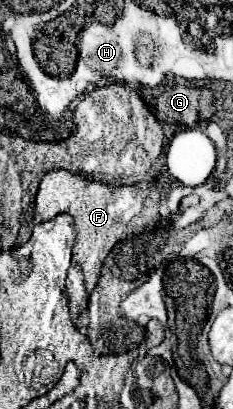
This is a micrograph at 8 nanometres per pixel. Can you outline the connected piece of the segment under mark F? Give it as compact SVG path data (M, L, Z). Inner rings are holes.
M163 147L161 155L157 157L157 161L153 163L153 167L149 171L147 181L143 181L139 185L109 187L105 183L95 183L91 179L85 179L81 175L73 175L73 173L63 171L63 169L49 171L39 183L39 191L37 191L37 199L35 199L34 224L49 221L59 213L69 213L75 219L77 239L75 239L69 275L67 275L67 297L69 297L71 319L79 317L77 325L80 332L86 337L89 323L91 323L89 296L91 297L90 293L93 293L93 289L99 281L101 265L103 265L105 257L109 255L109 251L113 249L115 243L119 243L121 239L127 239L135 233L133 231L133 219L135 217L183 217L181 211L179 211L181 201L193 189L181 185L169 173L165 157L167 155L165 155L165 147ZM157 201L161 201L163 207ZM151 203L153 203L153 207L151 207ZM77 265L81 269L77 269Z

